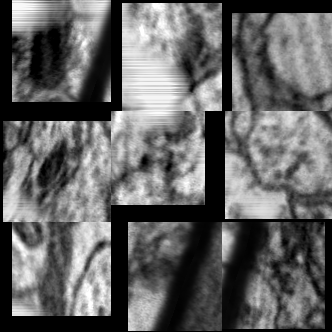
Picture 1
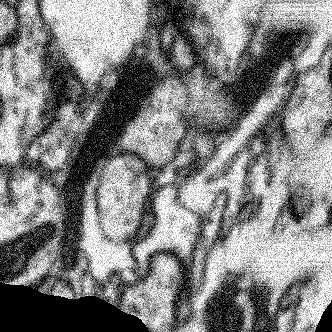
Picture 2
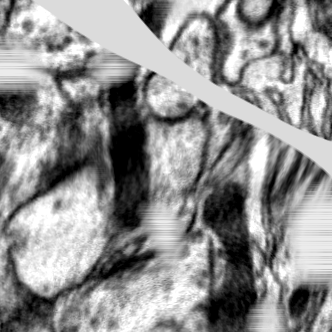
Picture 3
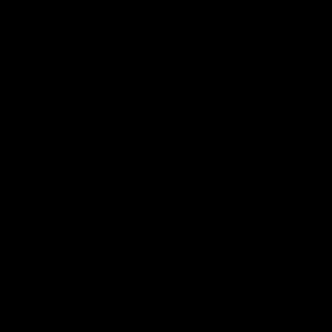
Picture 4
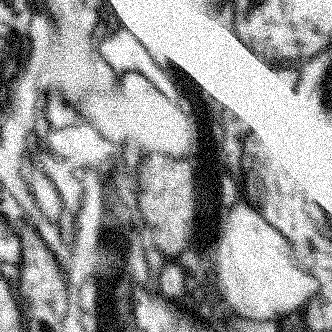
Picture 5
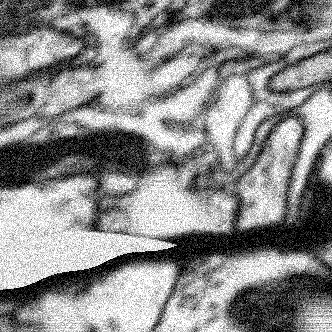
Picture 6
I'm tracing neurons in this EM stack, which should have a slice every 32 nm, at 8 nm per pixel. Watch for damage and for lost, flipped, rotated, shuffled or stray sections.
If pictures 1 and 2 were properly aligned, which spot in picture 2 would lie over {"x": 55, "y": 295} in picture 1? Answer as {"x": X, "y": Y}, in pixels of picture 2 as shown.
{"x": 77, "y": 187}

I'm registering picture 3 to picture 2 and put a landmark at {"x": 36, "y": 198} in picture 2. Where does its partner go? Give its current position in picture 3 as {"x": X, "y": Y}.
{"x": 84, "y": 56}

